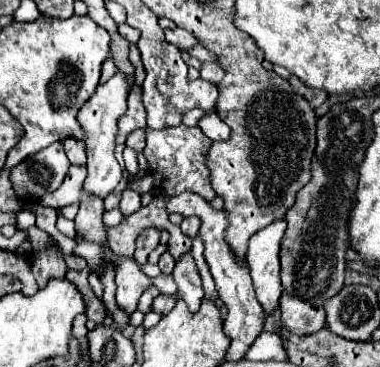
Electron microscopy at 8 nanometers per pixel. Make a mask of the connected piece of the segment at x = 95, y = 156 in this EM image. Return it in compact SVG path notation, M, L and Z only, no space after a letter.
M117 69L115 77L111 77L107 83L101 83L97 87L97 93L83 105L79 111L79 121L83 121L83 129L87 129L87 179L83 183L83 191L97 195L105 199L121 181L121 167L115 159L115 139L117 139L117 121L127 111L127 97L133 81L127 79L127 75Z

